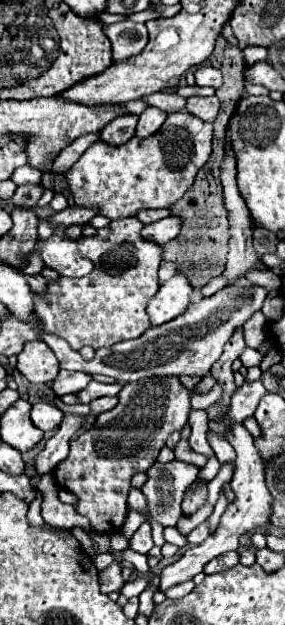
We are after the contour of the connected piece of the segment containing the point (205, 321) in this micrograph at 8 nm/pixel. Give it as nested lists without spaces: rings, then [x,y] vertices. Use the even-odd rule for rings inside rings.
[[[240,278],[236,284],[222,288],[214,296],[190,304],[182,316],[158,328],[148,328],[140,338],[124,340],[110,348],[96,350],[96,356],[90,362],[86,362],[76,350],[72,350],[66,340],[60,340],[60,336],[42,332],[40,340],[52,348],[60,362],[60,368],[80,370],[86,374],[106,374],[120,384],[150,376],[206,376],[214,362],[222,356],[222,348],[232,338],[232,332],[236,332],[236,328],[242,328],[254,312],[262,310],[266,296],[266,288]]]

